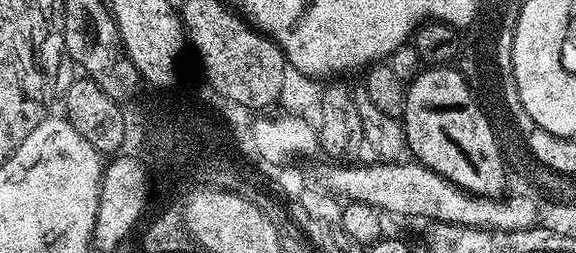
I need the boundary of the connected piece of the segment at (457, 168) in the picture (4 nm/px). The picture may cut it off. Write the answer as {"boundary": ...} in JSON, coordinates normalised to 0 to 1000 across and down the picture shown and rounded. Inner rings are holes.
{"boundary":[[[764,261],[743,269],[708,332],[700,458],[708,609],[819,771],[863,779],[877,731],[870,715],[870,656],[844,474],[814,391],[809,324],[802,324],[797,285],[769,281]]]}

